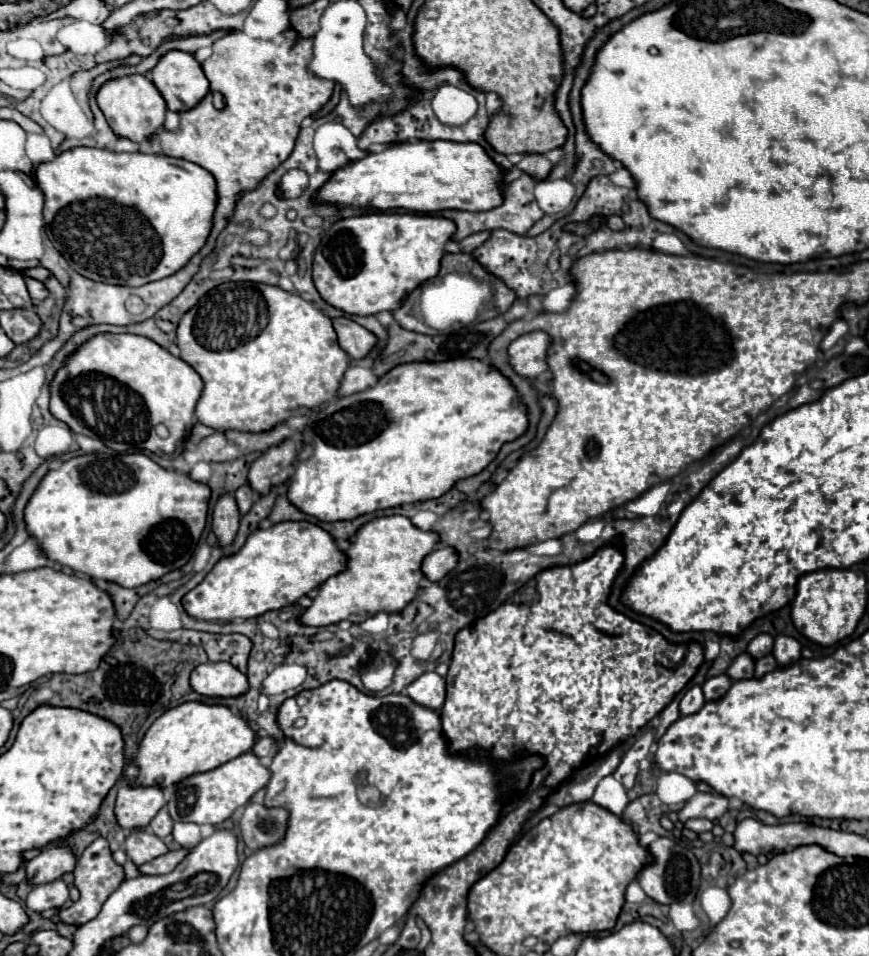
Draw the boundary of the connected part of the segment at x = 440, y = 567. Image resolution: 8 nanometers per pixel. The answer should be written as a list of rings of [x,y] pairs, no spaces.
[[[439,546],[435,548],[433,552],[429,552],[425,558],[423,558],[423,564],[421,564],[421,572],[427,580],[431,582],[437,582],[441,580],[449,570],[453,570],[457,566],[457,552],[451,548],[451,546]]]

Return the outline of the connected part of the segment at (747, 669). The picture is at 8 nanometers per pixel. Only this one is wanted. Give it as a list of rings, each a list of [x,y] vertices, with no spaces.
[[[747,652],[739,654],[733,664],[729,666],[727,674],[733,678],[733,680],[743,680],[743,678],[753,678],[753,668],[755,668],[755,660],[749,658]]]

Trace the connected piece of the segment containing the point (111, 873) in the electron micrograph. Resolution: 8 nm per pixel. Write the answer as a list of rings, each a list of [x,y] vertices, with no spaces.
[[[97,838],[91,846],[85,848],[85,852],[77,858],[77,866],[75,866],[75,870],[73,870],[73,876],[75,876],[73,884],[75,884],[75,888],[79,890],[81,896],[79,896],[79,900],[73,902],[71,906],[61,908],[59,920],[65,922],[65,924],[75,924],[75,926],[81,926],[81,924],[93,920],[93,918],[99,914],[103,902],[109,898],[109,894],[113,894],[113,890],[117,890],[117,886],[125,880],[123,868],[113,862],[111,850],[109,850],[109,844],[107,844],[105,838]]]

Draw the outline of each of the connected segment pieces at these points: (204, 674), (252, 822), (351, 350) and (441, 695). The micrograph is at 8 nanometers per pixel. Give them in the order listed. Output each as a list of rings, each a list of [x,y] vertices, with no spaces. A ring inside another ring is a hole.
[[[207,662],[191,672],[191,688],[209,698],[229,698],[247,692],[249,684],[233,664]]]
[[[249,802],[241,818],[243,842],[255,852],[267,846],[275,846],[285,838],[289,812],[285,808],[267,808],[263,804]]]
[[[333,318],[333,328],[337,332],[339,346],[355,360],[365,358],[377,342],[377,338],[369,330],[349,318]]]
[[[425,672],[405,688],[405,694],[425,708],[439,710],[445,702],[445,678],[437,672]]]

